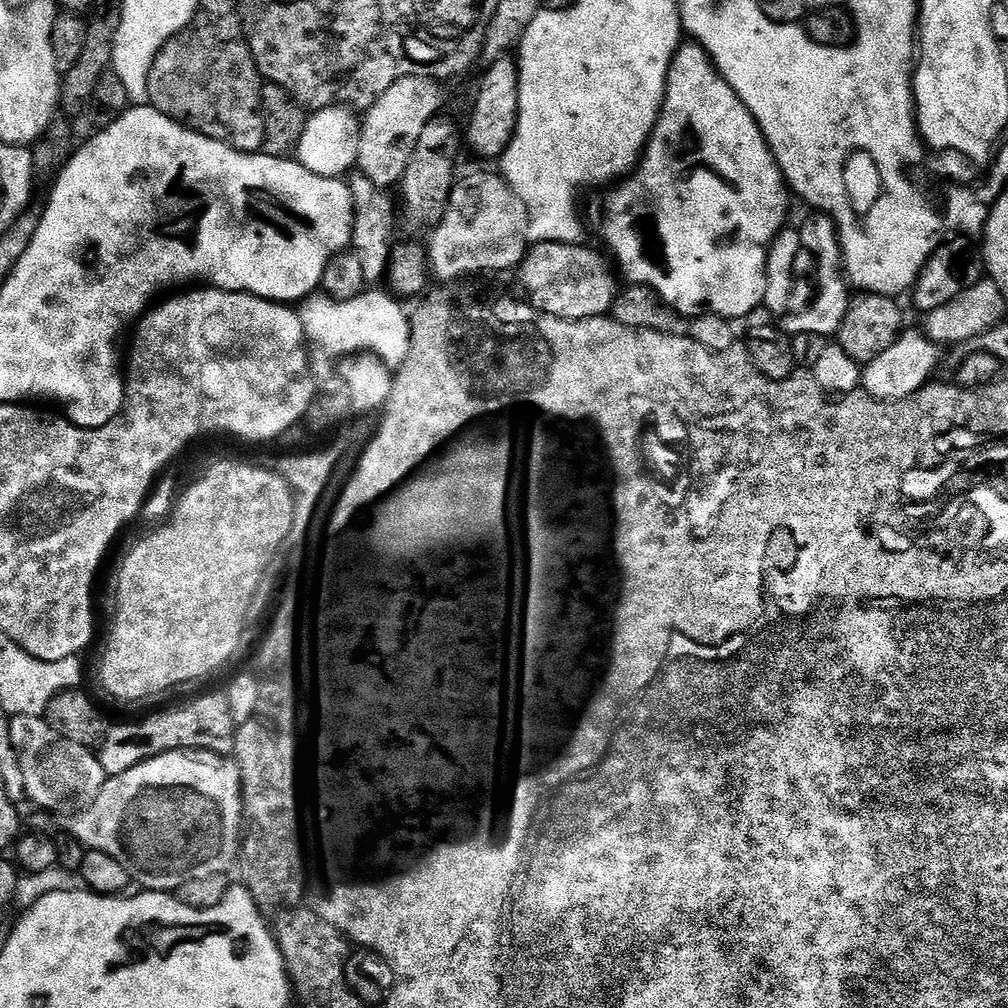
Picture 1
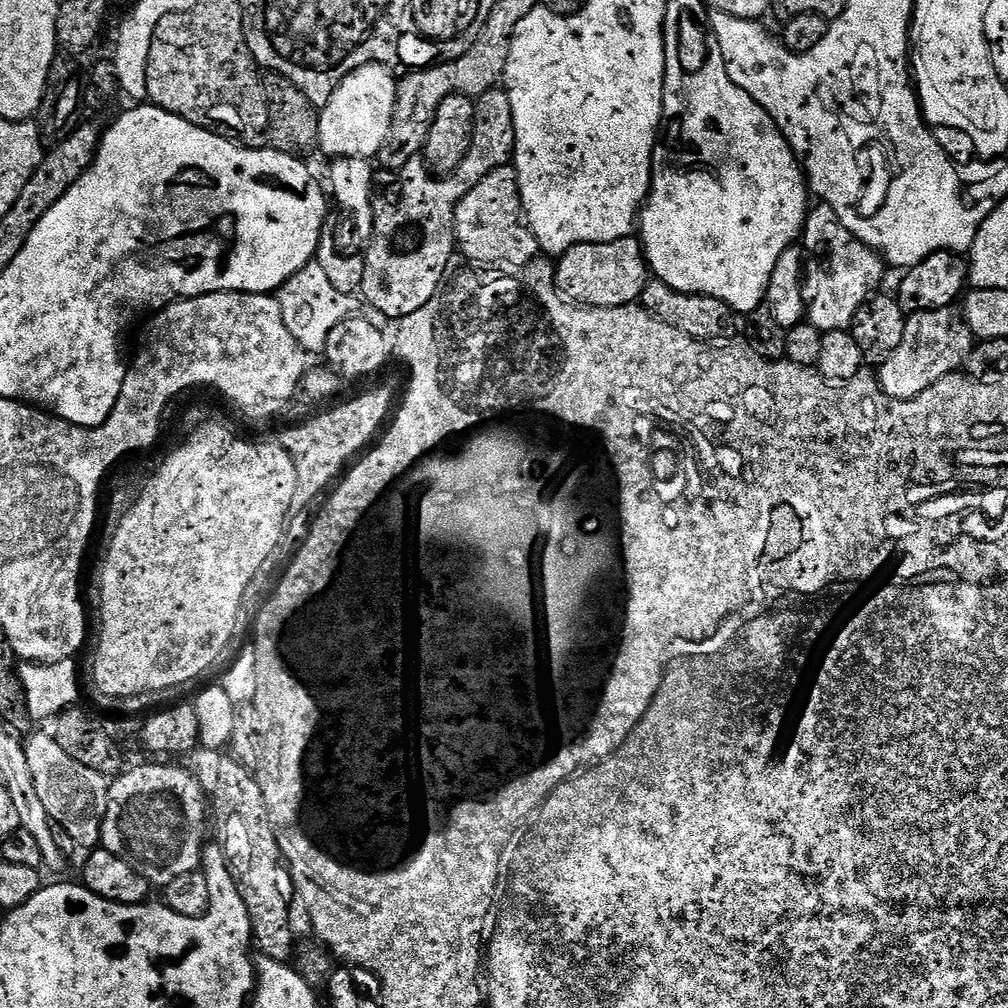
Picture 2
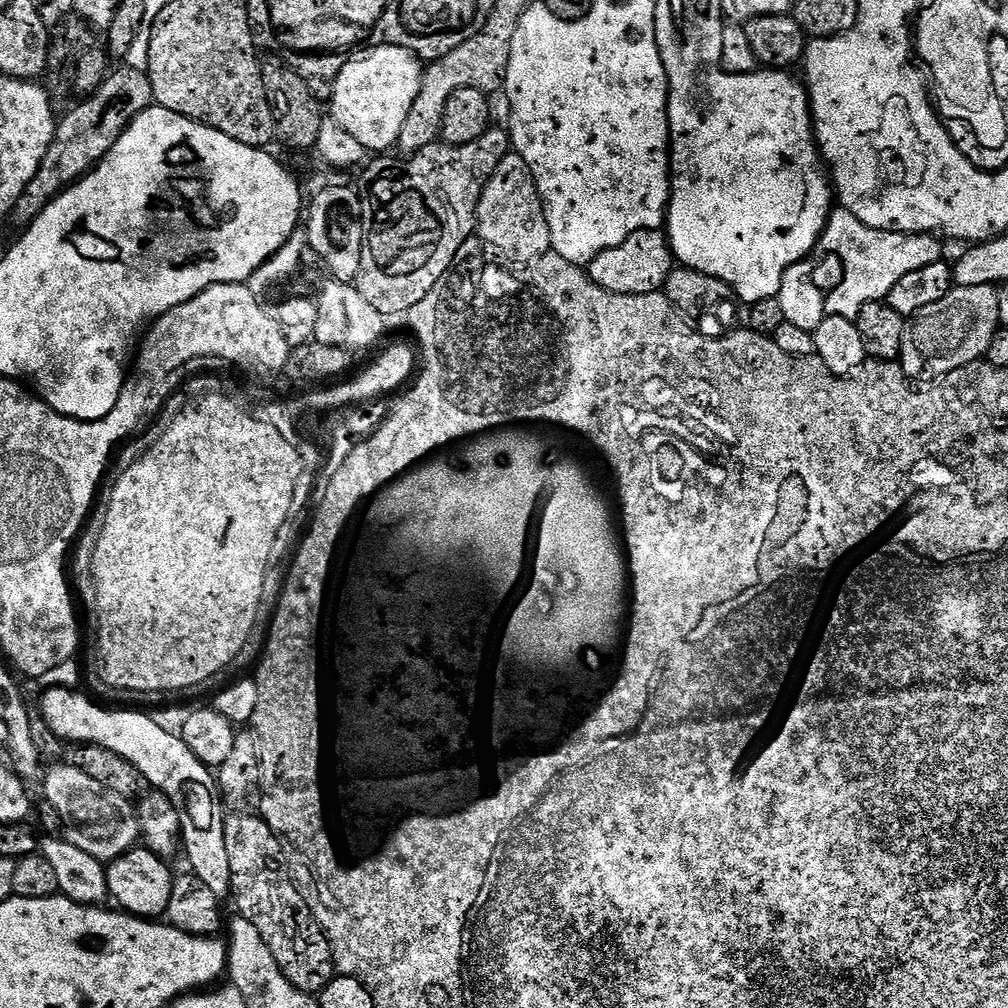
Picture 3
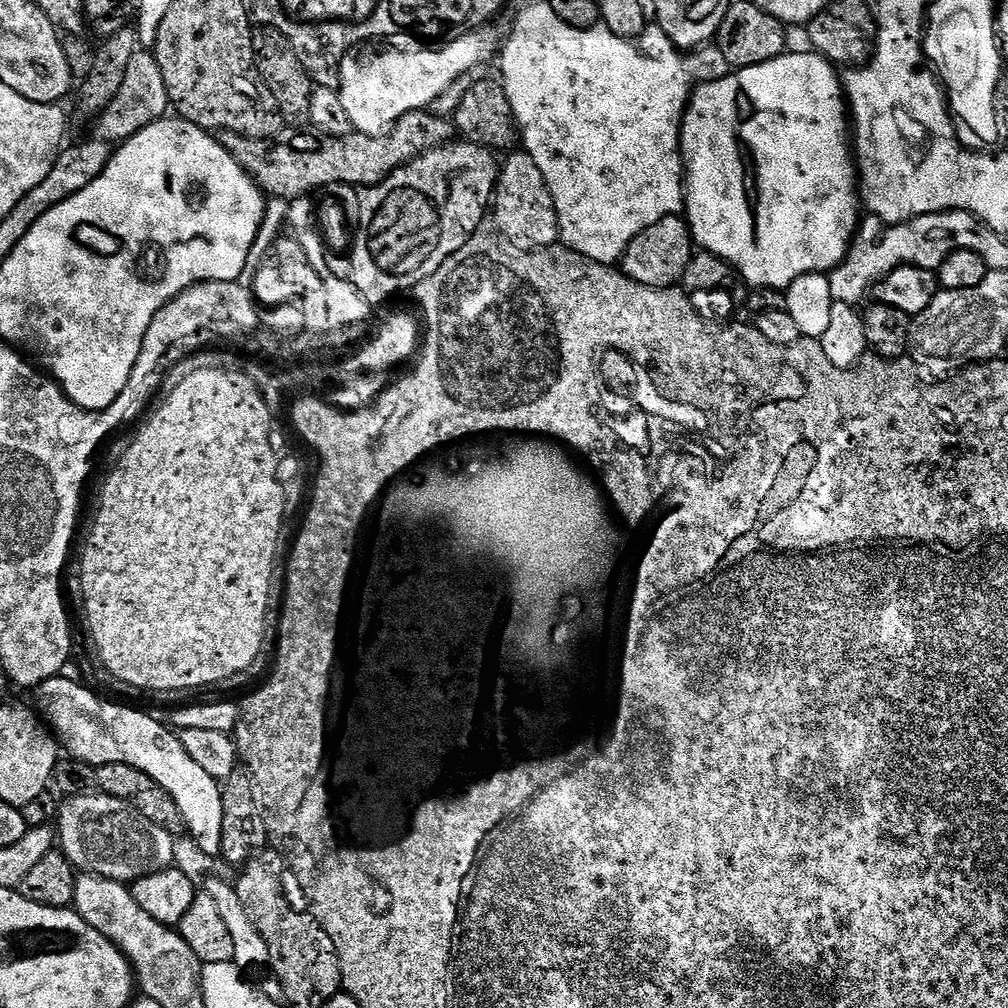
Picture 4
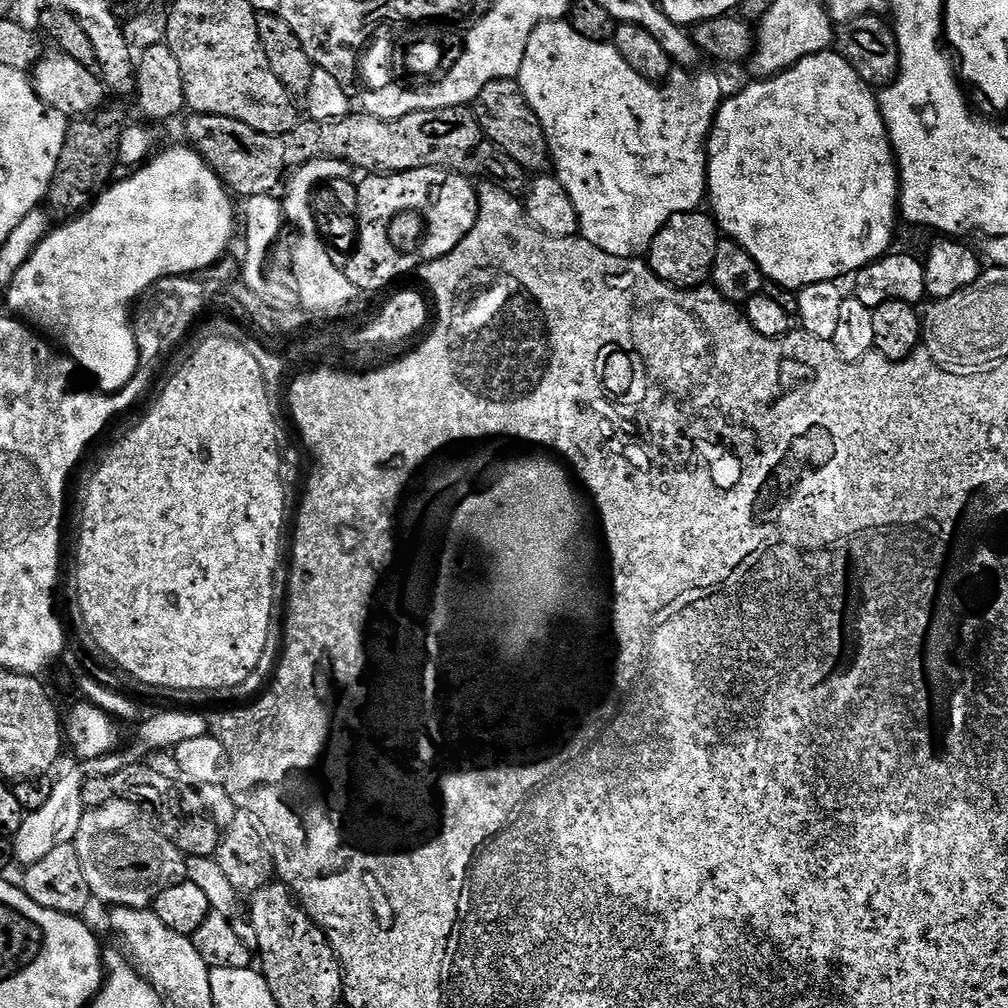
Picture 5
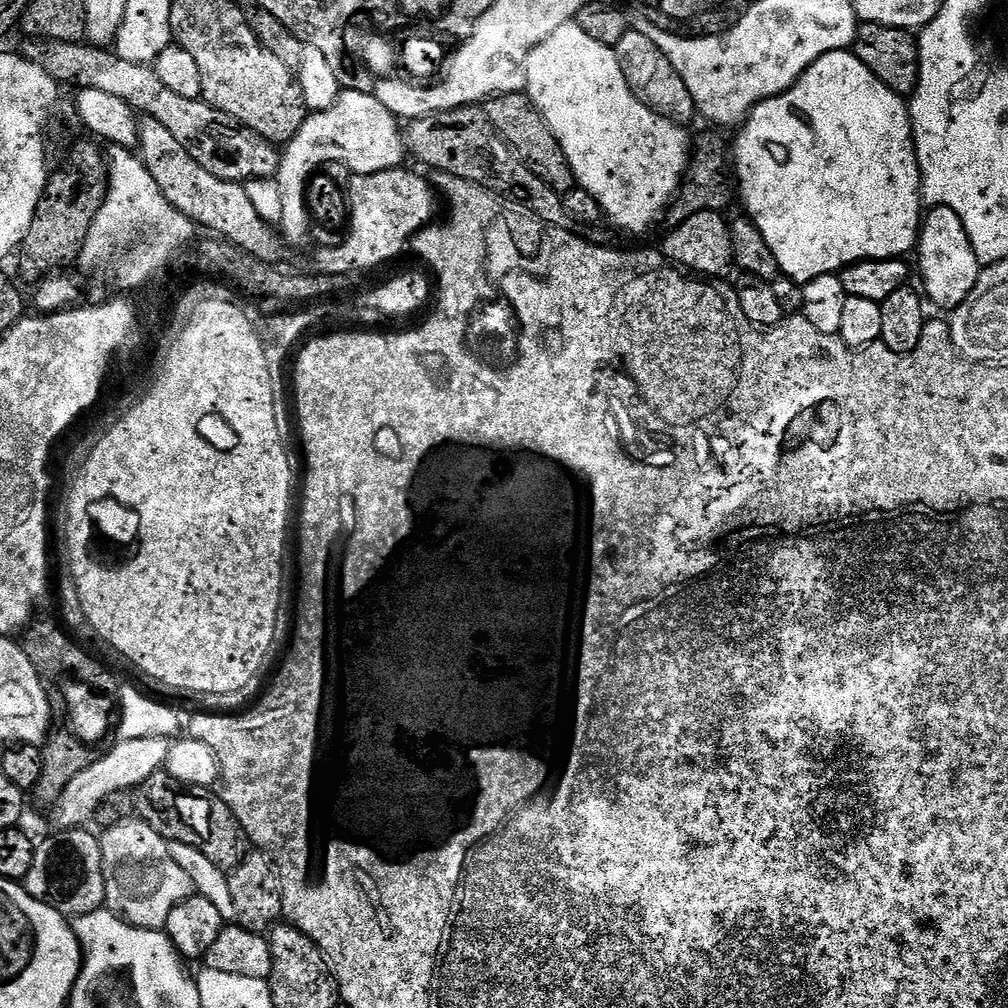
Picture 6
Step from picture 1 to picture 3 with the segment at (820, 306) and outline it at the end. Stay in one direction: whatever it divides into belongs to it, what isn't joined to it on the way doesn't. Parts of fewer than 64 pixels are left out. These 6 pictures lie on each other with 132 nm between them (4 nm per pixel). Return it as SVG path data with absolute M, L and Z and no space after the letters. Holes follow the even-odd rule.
M833 207L828 216L828 225L820 235L819 247L833 252L840 259L844 273L832 289L827 289L824 297L825 313L855 320L867 304L887 301L890 290L894 290L894 286L898 286L906 274L914 274L914 270L922 270L922 266L930 266L942 259L945 255L944 248L939 242L941 243L939 239L925 238L920 234L871 228L858 222L850 210Z

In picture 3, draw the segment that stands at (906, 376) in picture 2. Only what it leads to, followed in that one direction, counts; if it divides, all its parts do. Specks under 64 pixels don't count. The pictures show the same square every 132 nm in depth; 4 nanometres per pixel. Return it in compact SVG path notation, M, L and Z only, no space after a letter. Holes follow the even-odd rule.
M995 284L986 286L953 287L934 306L918 310L907 321L902 350L898 361L909 381L917 382L923 376L943 378L949 372L967 364L983 361L1002 325L998 314L1000 294Z

